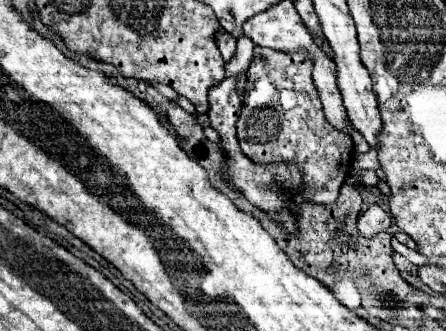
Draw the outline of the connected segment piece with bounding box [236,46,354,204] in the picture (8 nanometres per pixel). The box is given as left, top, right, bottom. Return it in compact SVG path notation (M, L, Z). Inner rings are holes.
M254 48L254 58L250 62L250 68L246 72L248 82L244 90L244 106L242 114L238 118L238 142L242 152L256 164L280 164L280 162L292 162L304 170L304 190L296 192L302 194L306 200L316 204L332 204L338 198L340 186L344 184L354 144L352 138L328 124L324 118L324 110L318 98L318 90L312 80L312 54L308 50L298 52L280 52L272 48Z

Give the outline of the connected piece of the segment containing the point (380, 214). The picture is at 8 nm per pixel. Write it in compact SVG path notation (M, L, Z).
M372 204L356 222L356 228L360 232L360 236L364 238L372 238L378 232L384 232L392 226L392 218L386 210L382 210L378 204Z

